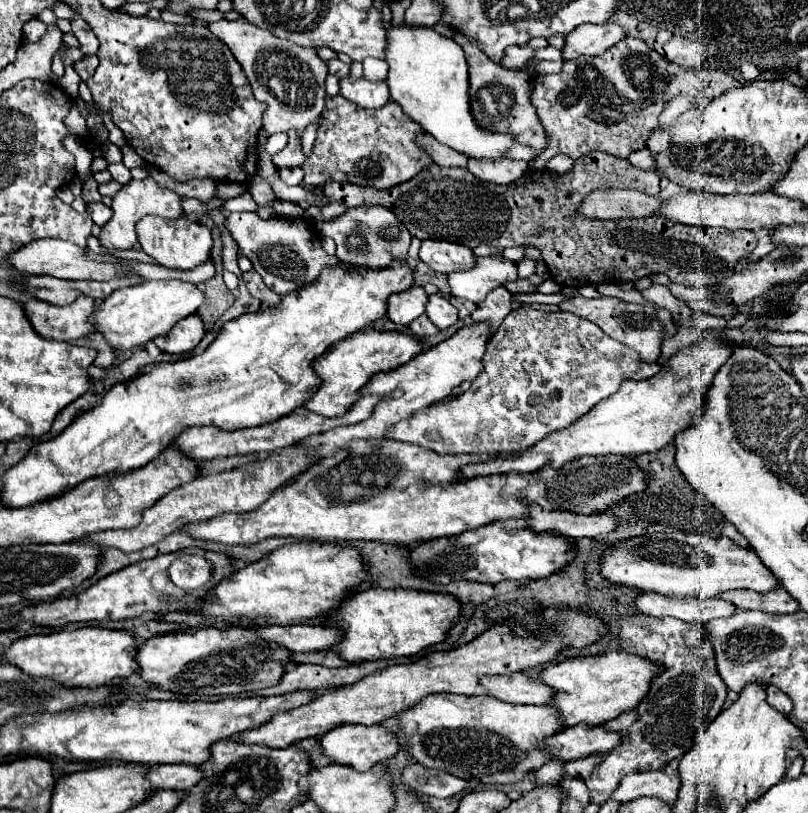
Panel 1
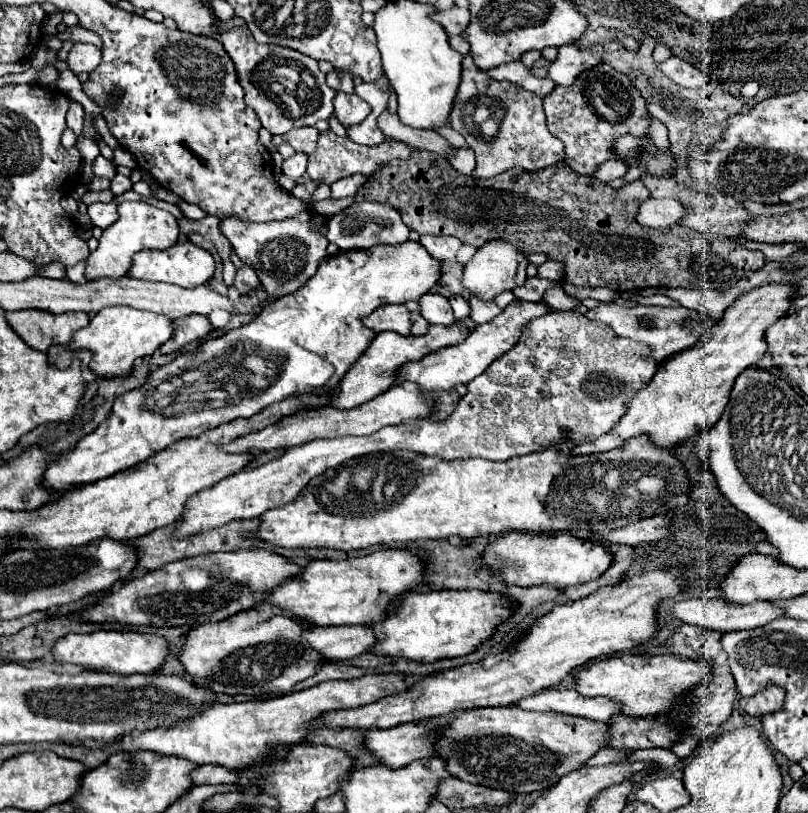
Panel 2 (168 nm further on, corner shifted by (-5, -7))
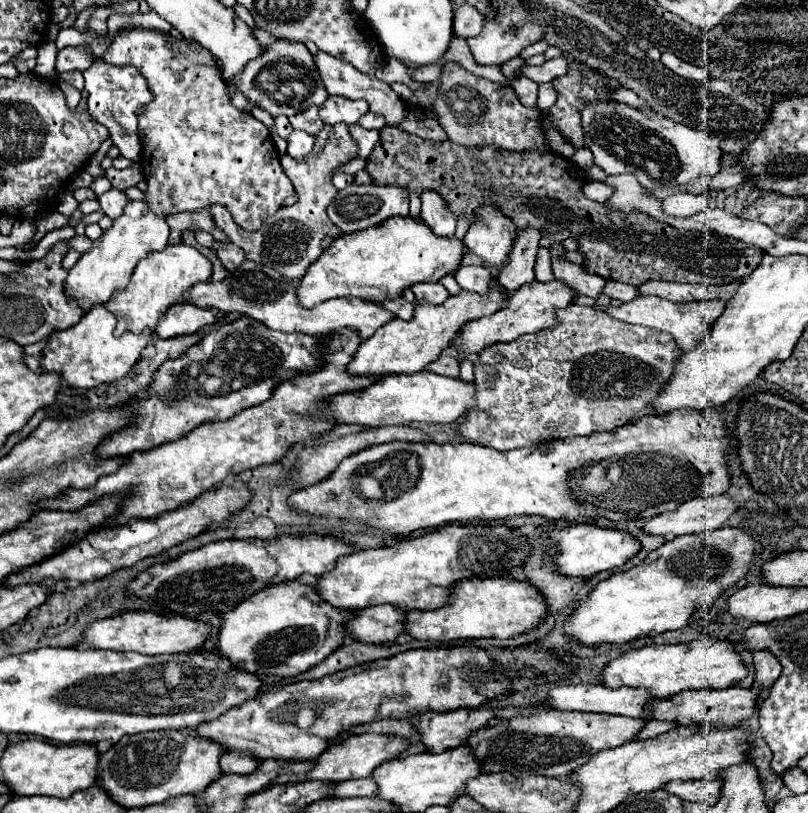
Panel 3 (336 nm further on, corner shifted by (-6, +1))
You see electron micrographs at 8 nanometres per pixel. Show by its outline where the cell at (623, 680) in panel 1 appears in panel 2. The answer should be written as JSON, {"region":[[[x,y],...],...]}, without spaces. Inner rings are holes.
{"region":[[[620,655],[608,657],[582,669],[576,677],[576,691],[586,697],[610,697],[620,703],[622,715],[654,717],[670,709],[672,701],[690,685],[704,683],[710,677],[710,665],[702,661],[680,659],[672,655]]]}

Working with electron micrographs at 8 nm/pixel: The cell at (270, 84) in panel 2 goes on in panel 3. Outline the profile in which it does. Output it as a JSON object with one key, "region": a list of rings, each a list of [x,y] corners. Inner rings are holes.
{"region":[[[277,39],[273,45],[267,47],[267,51],[263,55],[259,55],[255,61],[249,61],[243,67],[243,73],[239,73],[239,77],[235,77],[235,81],[229,83],[229,97],[233,91],[241,91],[253,105],[269,111],[273,117],[277,117],[277,115],[289,117],[289,115],[301,113],[303,109],[321,105],[329,97],[307,47],[303,43],[285,41],[285,39]],[[279,81],[283,81],[285,85],[291,87],[291,91],[293,91],[291,97],[285,97],[279,91],[279,87],[277,87]]]}

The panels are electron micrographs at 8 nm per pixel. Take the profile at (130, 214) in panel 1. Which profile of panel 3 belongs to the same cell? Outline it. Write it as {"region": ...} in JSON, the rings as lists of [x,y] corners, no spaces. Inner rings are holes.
{"region":[[[129,201],[123,215],[113,221],[113,227],[107,229],[97,241],[93,241],[93,249],[83,253],[83,257],[69,269],[65,279],[65,293],[73,299],[83,311],[89,311],[95,305],[105,305],[127,281],[139,259],[147,257],[147,253],[161,251],[167,247],[169,227],[165,217],[155,215],[143,201]]]}

